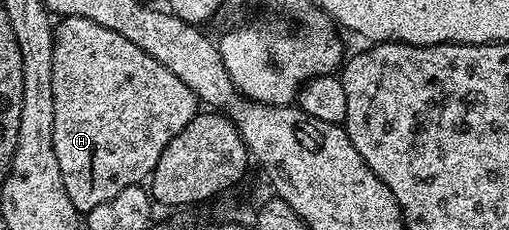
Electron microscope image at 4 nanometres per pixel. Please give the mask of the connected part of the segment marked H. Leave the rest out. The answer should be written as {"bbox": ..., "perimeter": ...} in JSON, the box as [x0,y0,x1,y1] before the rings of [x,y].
{"bbox":[54,18,199,212],"perimeter":[[[61,18],[54,32],[54,146],[59,169],[72,204],[80,212],[99,208],[111,196],[119,196],[123,188],[144,183],[159,164],[163,148],[199,113],[197,94],[171,72],[155,56],[147,56],[139,44],[131,44],[127,36],[95,24],[86,18]]]}

